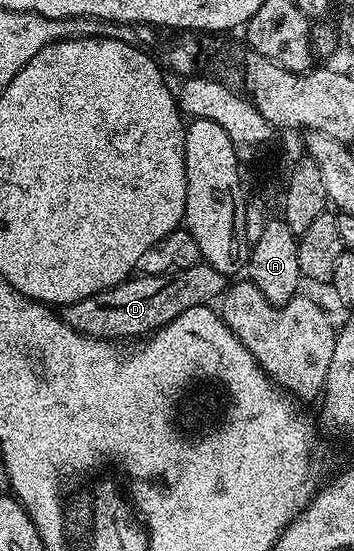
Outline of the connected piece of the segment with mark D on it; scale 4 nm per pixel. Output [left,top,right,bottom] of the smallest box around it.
[63,264,226,339]

